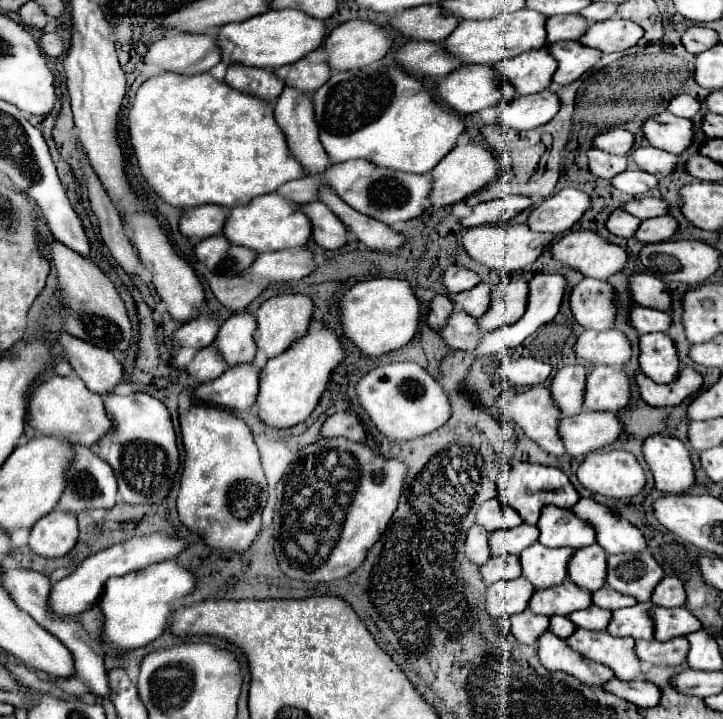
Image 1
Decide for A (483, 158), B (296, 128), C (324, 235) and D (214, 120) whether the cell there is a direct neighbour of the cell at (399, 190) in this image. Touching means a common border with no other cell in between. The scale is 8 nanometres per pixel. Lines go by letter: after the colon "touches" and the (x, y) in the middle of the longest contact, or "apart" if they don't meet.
A: touches (431, 188)
B: touches (313, 174)
C: touches (309, 202)
D: touches (290, 181)

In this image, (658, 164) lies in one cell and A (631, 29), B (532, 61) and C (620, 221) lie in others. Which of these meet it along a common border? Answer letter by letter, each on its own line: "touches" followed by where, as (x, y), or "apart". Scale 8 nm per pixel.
A: apart
B: apart
C: apart

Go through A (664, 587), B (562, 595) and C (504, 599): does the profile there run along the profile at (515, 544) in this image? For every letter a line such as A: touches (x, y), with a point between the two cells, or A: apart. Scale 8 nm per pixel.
A: apart
B: apart
C: apart

